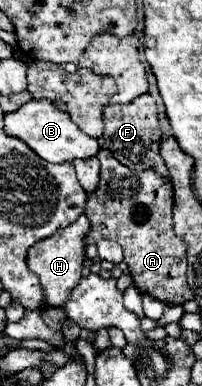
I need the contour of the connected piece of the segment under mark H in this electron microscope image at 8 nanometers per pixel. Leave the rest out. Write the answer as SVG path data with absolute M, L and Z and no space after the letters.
M82 214L72 226L58 230L54 236L44 238L36 242L26 256L28 268L40 278L40 286L44 290L44 302L46 306L62 306L66 298L70 298L72 288L78 286L80 282L80 272L82 272L82 262L84 262L84 244L82 238L90 230L88 218Z

